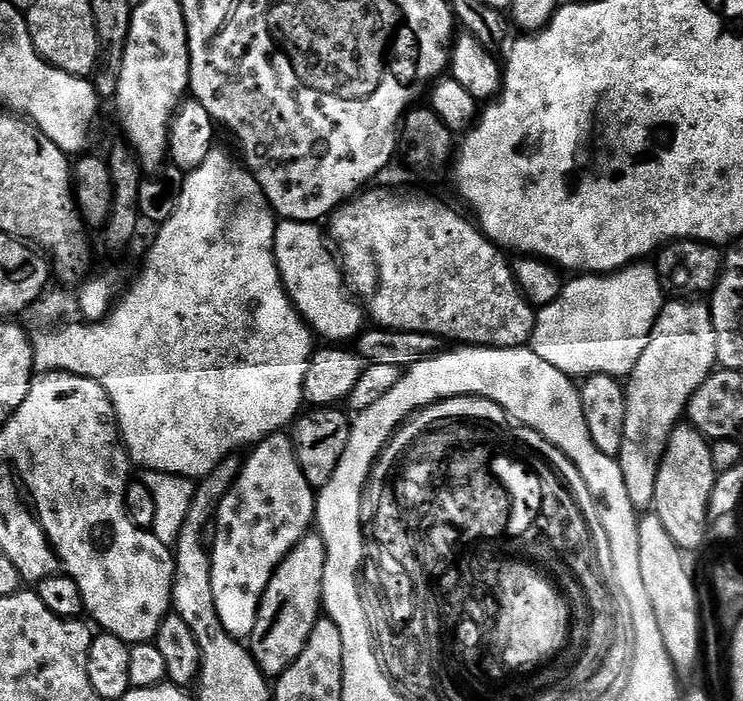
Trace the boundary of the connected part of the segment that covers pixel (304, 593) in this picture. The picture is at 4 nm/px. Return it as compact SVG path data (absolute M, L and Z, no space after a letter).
M319 534L304 535L286 554L286 558L274 570L262 602L258 606L258 622L250 637L250 651L265 677L280 676L293 664L302 652L310 636L310 630L322 618L324 603L324 571L326 570L326 546Z

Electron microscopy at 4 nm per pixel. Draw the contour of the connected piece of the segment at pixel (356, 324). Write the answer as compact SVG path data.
M280 220L272 230L272 253L286 294L309 329L324 342L350 342L365 331L366 313L350 295L329 237L320 228L319 223Z

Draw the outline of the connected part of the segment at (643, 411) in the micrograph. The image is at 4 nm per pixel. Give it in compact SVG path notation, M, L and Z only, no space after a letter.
M676 298L665 303L644 341L640 357L626 377L624 389L626 414L618 459L626 491L636 509L652 508L654 482L657 481L658 466L670 434L687 413L688 399L716 367L716 343L709 305L688 298Z

